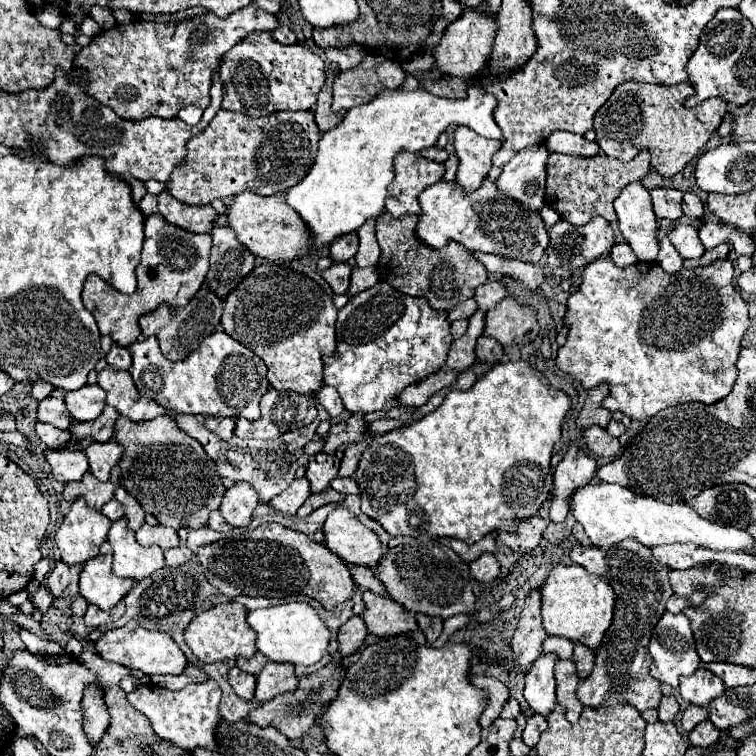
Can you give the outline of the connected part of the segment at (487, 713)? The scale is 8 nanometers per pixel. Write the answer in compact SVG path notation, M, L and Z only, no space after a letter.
M472 677L470 679L470 683L474 685L474 687L478 687L478 689L484 689L486 693L488 693L488 705L486 705L486 709L484 709L484 713L480 715L480 719L478 719L478 725L482 727L482 729L486 729L486 727L490 727L492 725L492 721L500 715L500 711L502 711L502 707L504 707L504 703L508 701L508 689L506 689L506 685L502 683L502 681L498 681L498 679L494 679L494 677Z

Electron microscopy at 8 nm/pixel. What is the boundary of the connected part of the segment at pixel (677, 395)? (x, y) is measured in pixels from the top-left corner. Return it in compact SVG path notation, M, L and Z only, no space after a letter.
M600 257L592 263L588 263L584 267L584 281L580 285L580 289L576 293L572 293L568 297L568 311L564 315L564 325L568 327L568 337L564 347L558 351L556 357L556 365L560 371L576 377L580 381L580 385L584 389L592 389L600 383L608 383L608 397L602 401L602 405L614 413L620 411L624 415L628 415L630 419L646 419L646 417L654 417L658 411L666 409L666 407L674 407L674 405L682 405L682 403L690 403L690 401L700 401L706 405L712 405L716 401L720 401L722 397L726 397L736 381L736 359L740 353L740 341L744 337L744 333L750 327L750 319L748 319L748 307L744 303L744 299L740 297L740 293L736 293L734 285L732 285L732 273L734 273L734 265L730 259L726 261L716 261L708 267L696 267L696 269L682 269L676 275L668 275L664 273L664 269L660 269L658 263L636 263L624 269L618 269L610 257Z

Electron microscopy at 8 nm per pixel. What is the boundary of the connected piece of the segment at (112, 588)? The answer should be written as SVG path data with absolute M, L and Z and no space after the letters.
M96 555L84 563L80 573L80 595L106 611L110 611L132 585L132 579L120 579L112 573L112 555Z

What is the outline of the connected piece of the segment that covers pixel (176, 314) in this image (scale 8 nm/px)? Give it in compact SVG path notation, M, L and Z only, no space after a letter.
M200 289L186 307L170 309L166 305L160 305L156 311L140 317L138 325L140 325L144 337L154 335L158 339L164 357L168 357L172 361L182 361L184 357L188 357L188 353L192 353L194 349L198 349L198 343L204 337L208 337L210 333L216 331L216 327L220 325L222 309L224 309L224 301L222 299L218 299L208 289Z

